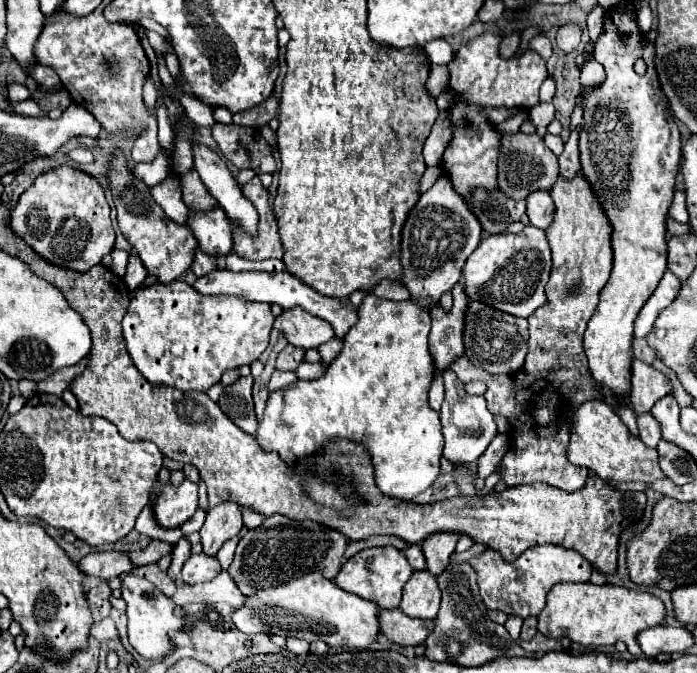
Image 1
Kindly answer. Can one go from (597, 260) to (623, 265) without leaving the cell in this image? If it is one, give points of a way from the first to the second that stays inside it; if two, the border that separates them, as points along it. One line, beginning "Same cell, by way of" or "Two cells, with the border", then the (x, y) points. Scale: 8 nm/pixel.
Two cells, with the border (601, 206), (601, 210), (603, 210), (605, 218), (607, 218), (611, 227), (613, 267), (610, 278), (600, 293), (598, 306), (592, 315)

